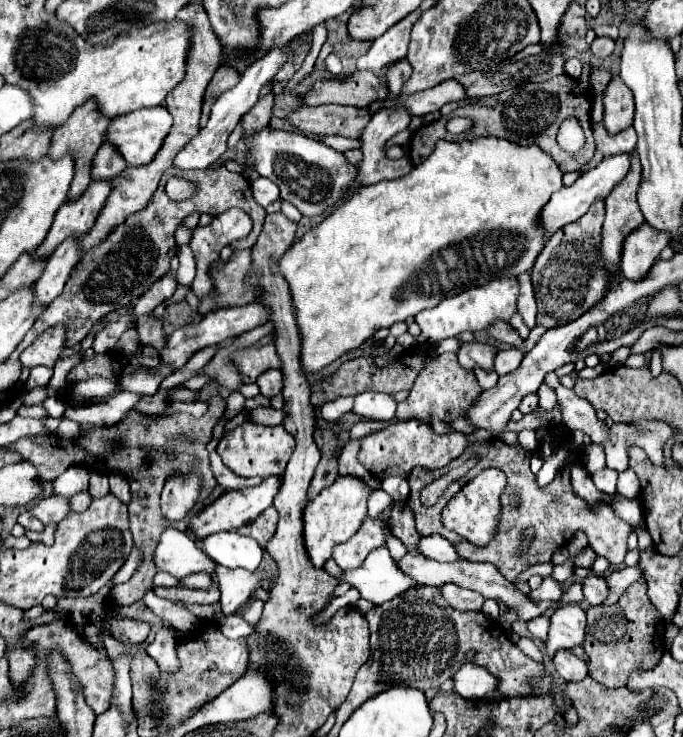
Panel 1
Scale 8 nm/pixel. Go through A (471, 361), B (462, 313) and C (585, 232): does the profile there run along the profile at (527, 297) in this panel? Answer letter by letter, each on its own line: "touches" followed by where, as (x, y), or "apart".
A: apart
B: touches (518, 293)
C: touches (534, 297)

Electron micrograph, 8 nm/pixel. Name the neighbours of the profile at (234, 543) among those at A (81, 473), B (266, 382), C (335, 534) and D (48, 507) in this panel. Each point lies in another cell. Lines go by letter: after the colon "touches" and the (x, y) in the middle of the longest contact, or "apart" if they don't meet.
A: apart
B: apart
C: apart
D: apart

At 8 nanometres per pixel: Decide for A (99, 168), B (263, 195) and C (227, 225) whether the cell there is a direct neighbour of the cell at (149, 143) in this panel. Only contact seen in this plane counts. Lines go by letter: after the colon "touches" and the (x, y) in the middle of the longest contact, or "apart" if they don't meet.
A: touches (118, 150)
B: apart
C: apart

